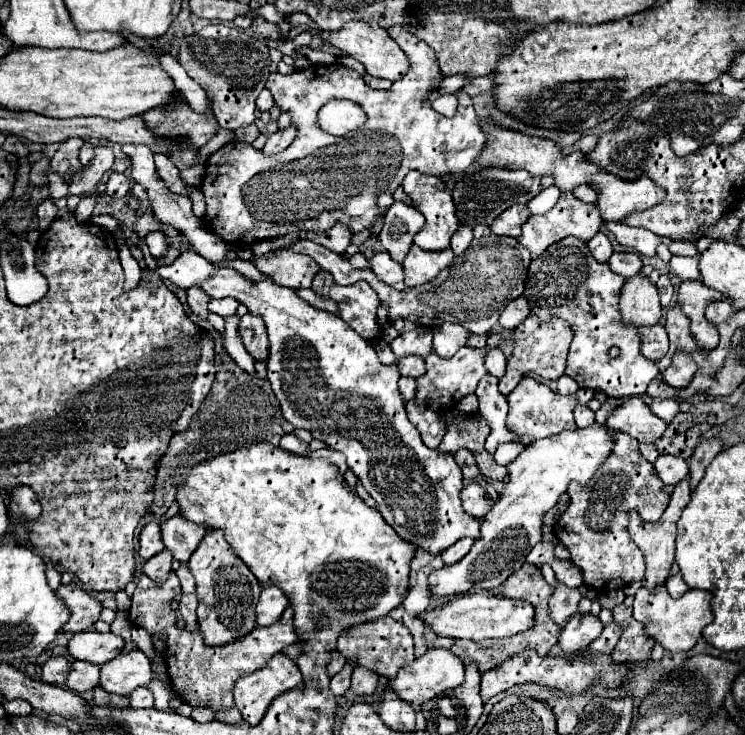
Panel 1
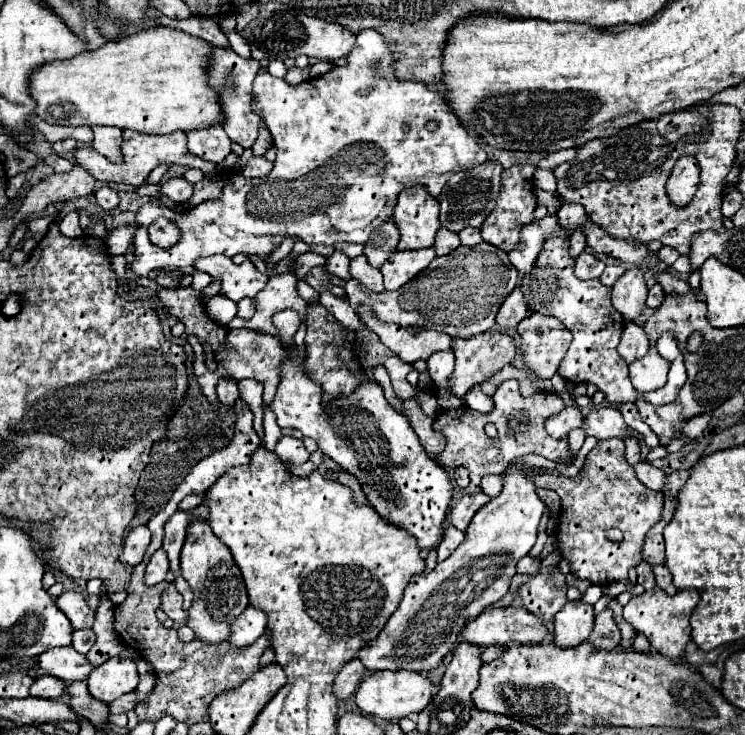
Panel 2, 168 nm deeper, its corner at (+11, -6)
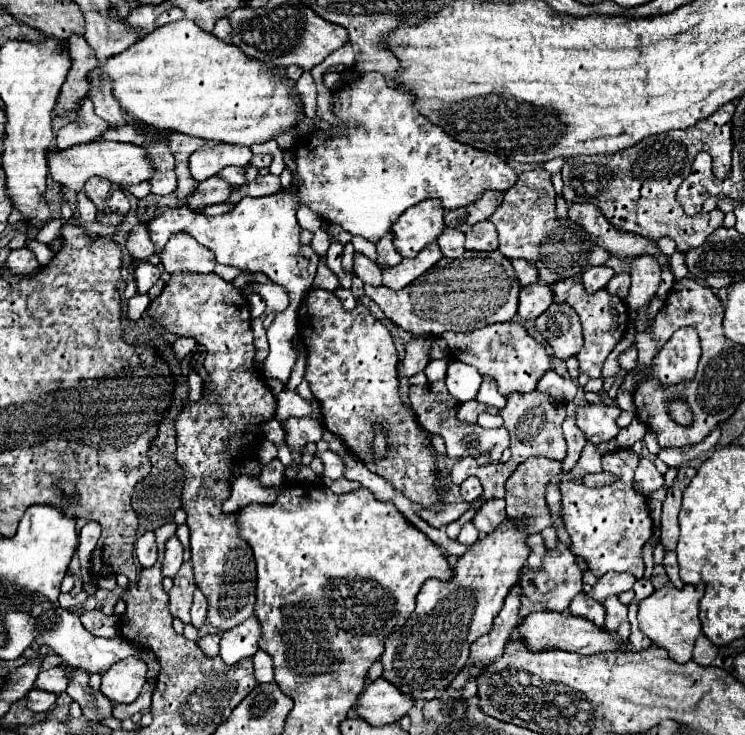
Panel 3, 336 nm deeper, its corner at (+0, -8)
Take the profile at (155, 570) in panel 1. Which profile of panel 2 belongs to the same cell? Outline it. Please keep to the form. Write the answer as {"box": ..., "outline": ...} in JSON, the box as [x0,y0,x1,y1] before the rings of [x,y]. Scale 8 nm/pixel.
{"box":[146,548,170,586],"outline":[[[160,548],[160,550],[154,552],[154,556],[150,558],[150,562],[148,562],[148,566],[146,566],[146,584],[148,584],[148,586],[154,586],[154,584],[162,582],[162,580],[166,578],[168,570],[170,570],[168,558],[164,556],[164,550]]]}

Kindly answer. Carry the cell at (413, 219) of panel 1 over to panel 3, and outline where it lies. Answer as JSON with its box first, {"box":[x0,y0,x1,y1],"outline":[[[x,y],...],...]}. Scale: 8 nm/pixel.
{"box":[377,234,403,268],"outline":[[[385,234],[381,240],[379,240],[379,246],[377,246],[377,264],[381,268],[389,268],[389,266],[395,266],[399,264],[403,258],[401,254],[397,252],[395,244],[393,244],[393,234]]]}

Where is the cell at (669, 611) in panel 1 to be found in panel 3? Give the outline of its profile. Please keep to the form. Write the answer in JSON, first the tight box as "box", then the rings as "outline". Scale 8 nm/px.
{"box":[639,582,705,664],"outline":[[[667,582],[665,586],[661,586],[659,590],[655,590],[651,596],[647,596],[645,600],[639,602],[639,628],[645,632],[647,638],[651,638],[651,642],[655,646],[663,646],[671,658],[679,664],[685,664],[691,660],[693,656],[693,646],[695,640],[701,634],[701,622],[699,622],[699,602],[705,594],[705,584],[687,584],[685,588],[677,590],[671,582]]]}

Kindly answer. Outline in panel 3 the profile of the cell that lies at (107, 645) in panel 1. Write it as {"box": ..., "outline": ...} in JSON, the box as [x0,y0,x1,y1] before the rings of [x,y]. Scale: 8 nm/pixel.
{"box":[35,666,69,694],"outline":[[[55,666],[55,668],[51,668],[51,670],[41,672],[41,674],[37,676],[37,680],[35,680],[35,686],[41,688],[41,690],[47,690],[47,692],[61,694],[61,692],[65,692],[67,682],[69,682],[67,666]]]}

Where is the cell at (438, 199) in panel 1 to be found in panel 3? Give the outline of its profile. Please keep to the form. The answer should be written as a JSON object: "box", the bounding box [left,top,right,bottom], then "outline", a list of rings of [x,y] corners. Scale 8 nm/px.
{"box":[391,198,445,258],"outline":[[[427,198],[401,214],[391,228],[399,254],[403,258],[415,258],[431,242],[437,242],[445,228],[443,216],[445,208],[437,198]]]}

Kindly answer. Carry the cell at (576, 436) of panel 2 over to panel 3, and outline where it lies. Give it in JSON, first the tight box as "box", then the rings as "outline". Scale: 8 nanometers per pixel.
{"box":[505,458,563,533],"outline":[[[527,458],[527,462],[519,464],[519,468],[511,474],[505,488],[505,502],[507,502],[507,518],[512,520],[529,520],[529,532],[539,533],[544,528],[552,526],[551,512],[545,502],[545,486],[551,482],[553,476],[561,474],[563,466],[559,460],[551,458]]]}

